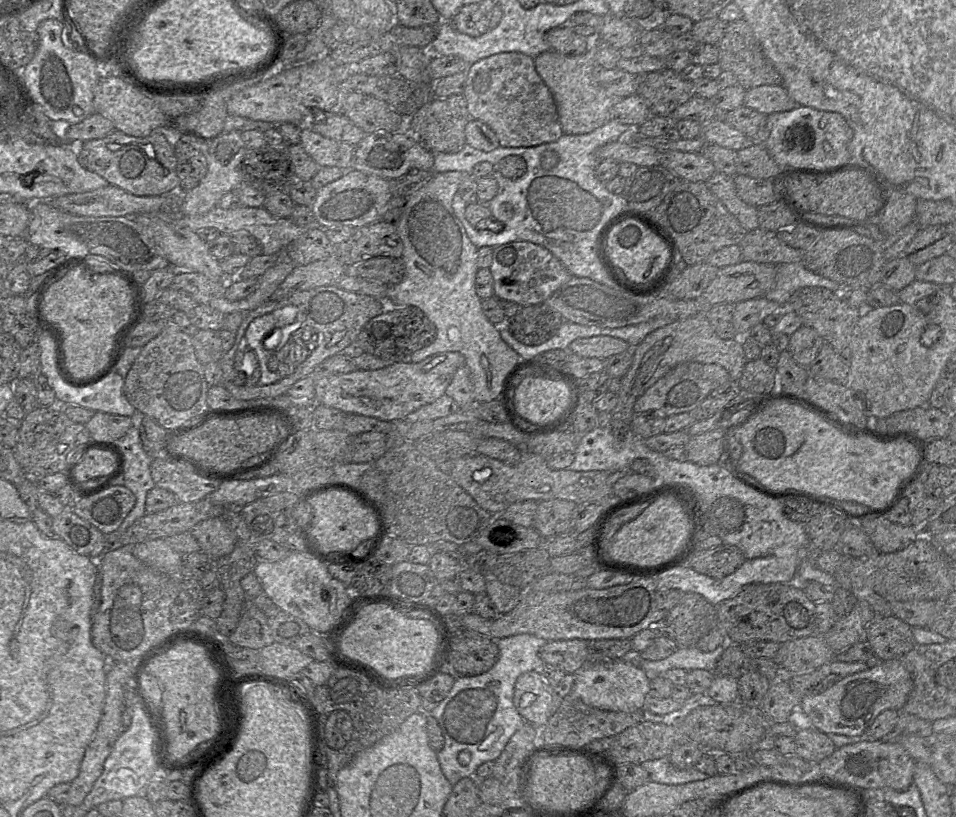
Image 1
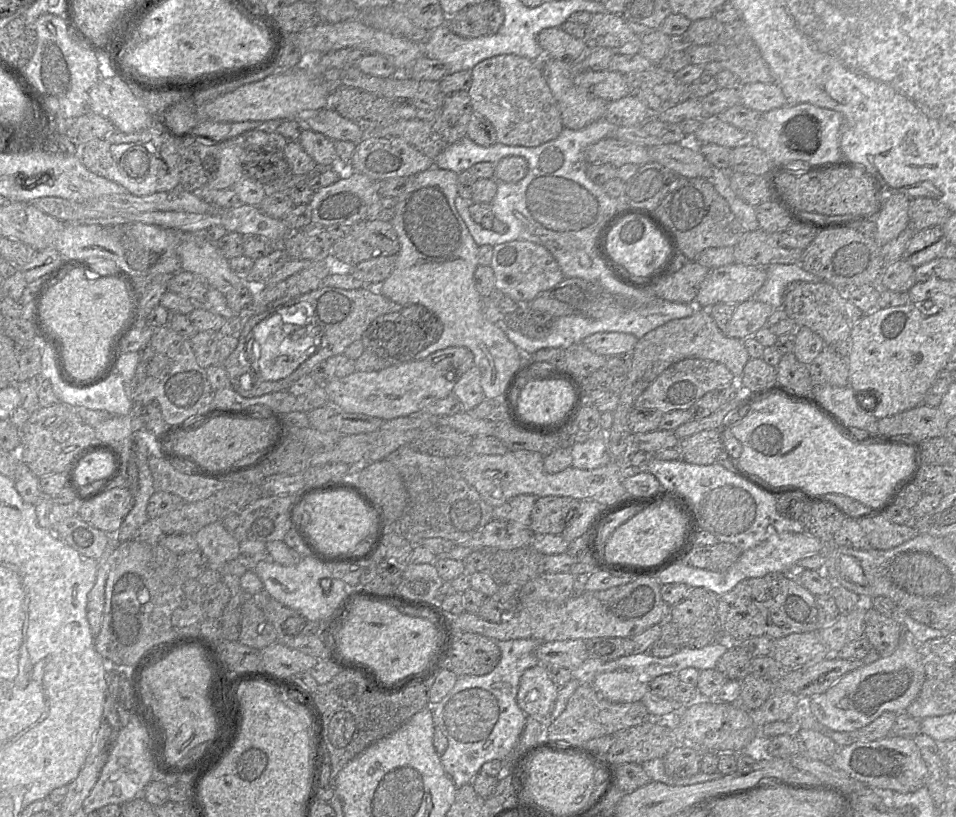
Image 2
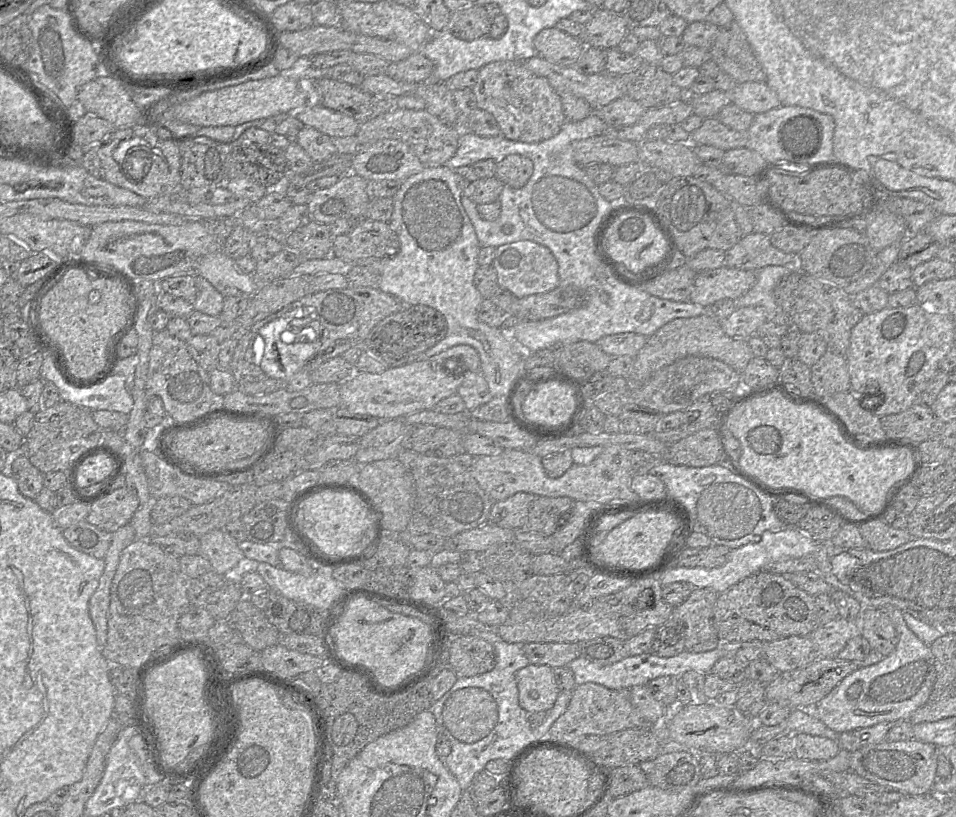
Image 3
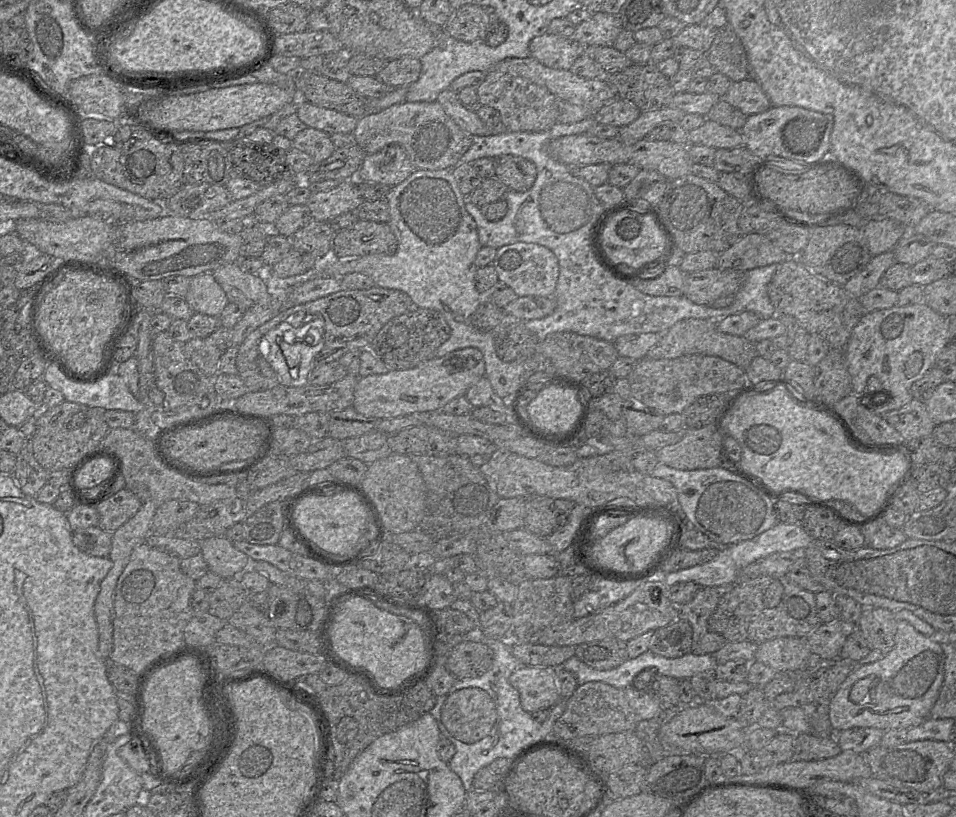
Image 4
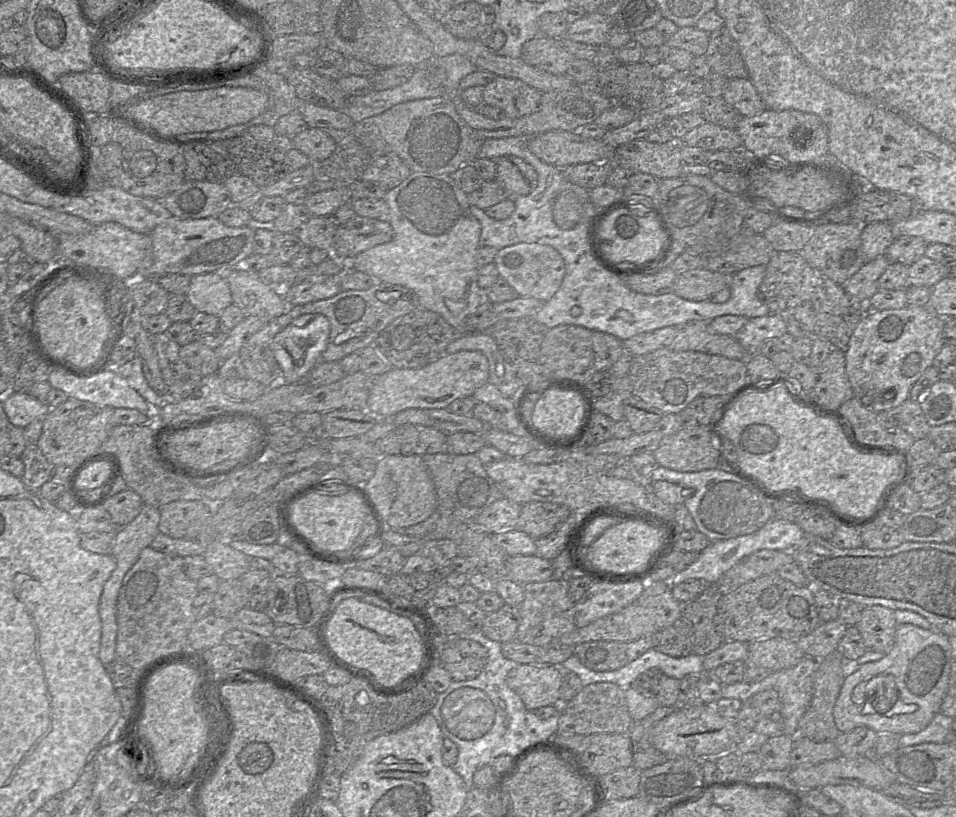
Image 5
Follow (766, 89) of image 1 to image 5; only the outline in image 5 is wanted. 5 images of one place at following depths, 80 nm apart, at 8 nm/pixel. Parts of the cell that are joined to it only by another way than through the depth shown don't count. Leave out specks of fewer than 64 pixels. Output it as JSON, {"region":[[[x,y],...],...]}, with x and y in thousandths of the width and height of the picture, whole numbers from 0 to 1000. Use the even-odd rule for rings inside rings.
{"region":[[[783,95],[763,97],[756,120],[777,142],[789,142],[801,133],[794,113]]]}

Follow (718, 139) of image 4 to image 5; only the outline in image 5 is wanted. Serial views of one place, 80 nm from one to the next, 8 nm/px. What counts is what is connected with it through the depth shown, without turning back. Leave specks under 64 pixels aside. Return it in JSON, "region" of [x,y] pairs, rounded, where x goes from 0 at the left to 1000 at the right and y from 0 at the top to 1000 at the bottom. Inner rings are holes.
{"region":[[[737,148],[730,155],[720,159],[715,166],[714,174],[710,176],[717,176],[720,179],[728,179],[742,185],[749,184],[767,184],[773,179],[776,179],[775,166],[770,159],[760,158],[742,148]]]}

